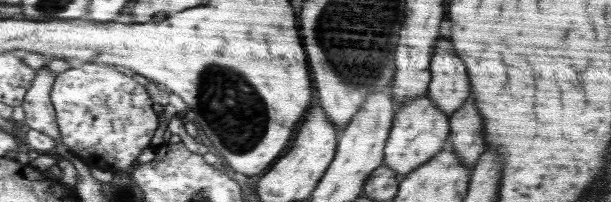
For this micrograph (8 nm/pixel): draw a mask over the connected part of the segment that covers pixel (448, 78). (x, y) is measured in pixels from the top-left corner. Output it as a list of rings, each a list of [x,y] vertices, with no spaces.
[[[435,48],[435,54],[430,60],[431,82],[427,92],[428,98],[435,106],[451,116],[463,106],[469,98],[469,78],[463,62],[447,50]]]

